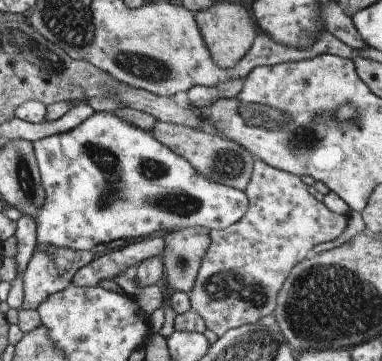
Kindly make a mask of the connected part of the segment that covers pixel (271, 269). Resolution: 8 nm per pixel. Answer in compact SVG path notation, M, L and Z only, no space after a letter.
M254 161L249 181L242 192L247 198L245 213L230 226L209 229L208 250L202 257L194 284L187 292L190 309L202 317L205 328L217 337L230 329L254 324L262 316L272 315L277 294L292 267L310 255L316 244L334 240L346 228L346 216L333 213L322 201L311 196L300 177L271 168L262 161Z

